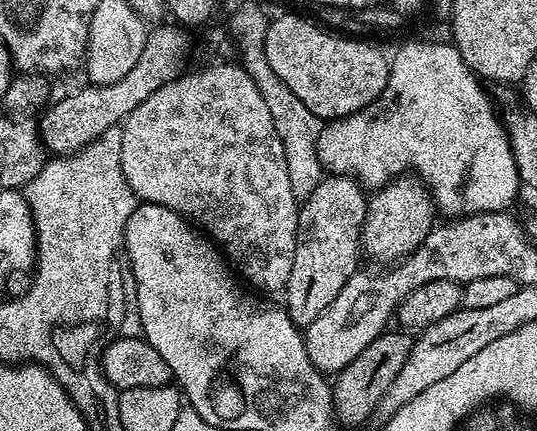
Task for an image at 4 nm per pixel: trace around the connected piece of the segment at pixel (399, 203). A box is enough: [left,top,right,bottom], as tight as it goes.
[362,175,436,262]

